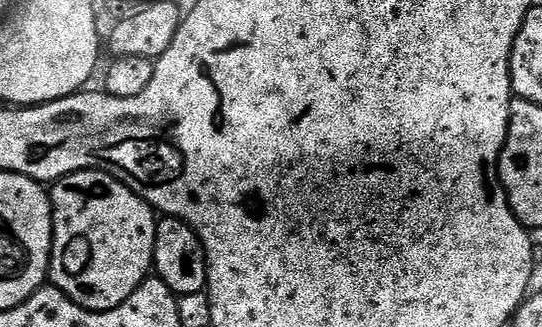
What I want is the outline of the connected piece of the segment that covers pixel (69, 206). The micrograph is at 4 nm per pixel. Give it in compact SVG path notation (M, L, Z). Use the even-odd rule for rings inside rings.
M104 171L66 175L53 184L49 194L53 221L50 282L87 311L112 311L152 274L156 212Z

